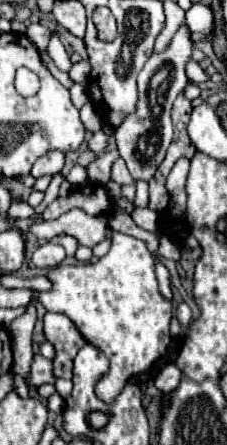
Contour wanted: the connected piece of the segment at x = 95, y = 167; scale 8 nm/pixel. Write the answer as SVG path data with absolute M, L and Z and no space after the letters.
M116 151L98 155L98 157L86 167L86 173L88 173L90 181L96 183L96 185L106 185L106 183L110 181L110 169L112 169L112 163L114 163L116 159L118 159L118 153L116 153Z

